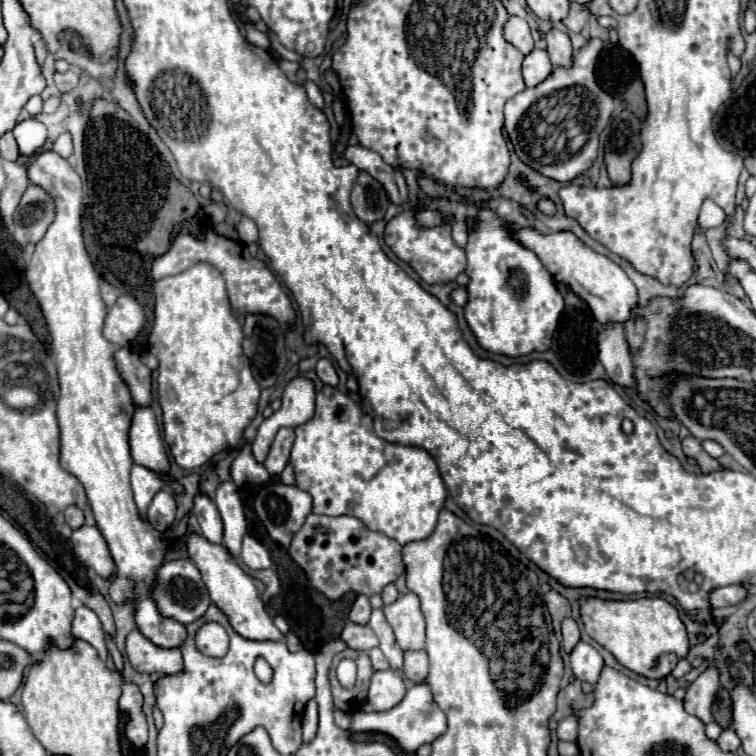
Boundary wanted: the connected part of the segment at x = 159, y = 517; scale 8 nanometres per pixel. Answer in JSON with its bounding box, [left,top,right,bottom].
[148,490,176,532]

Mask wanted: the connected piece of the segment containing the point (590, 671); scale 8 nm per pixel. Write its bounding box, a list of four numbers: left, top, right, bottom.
[570,642,604,684]

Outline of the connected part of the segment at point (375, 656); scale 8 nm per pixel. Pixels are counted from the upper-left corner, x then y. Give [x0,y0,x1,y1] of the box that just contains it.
[368,648,390,670]

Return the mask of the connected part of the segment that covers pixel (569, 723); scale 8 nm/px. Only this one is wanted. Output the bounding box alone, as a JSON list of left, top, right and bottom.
[556,716,578,742]

